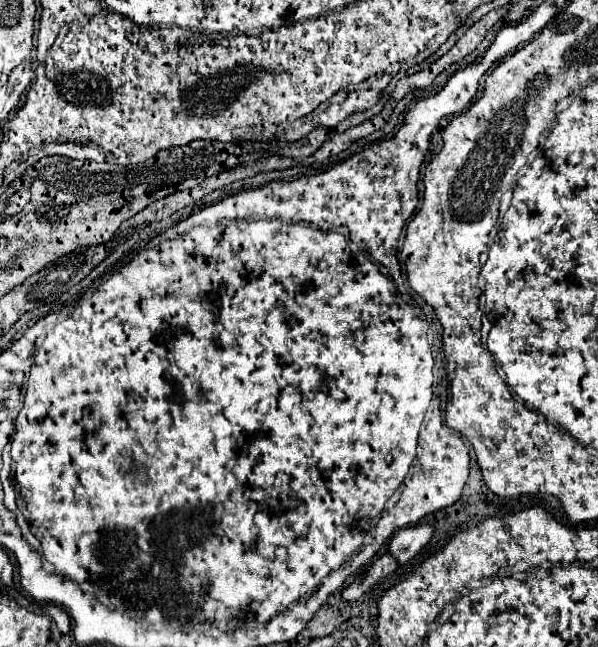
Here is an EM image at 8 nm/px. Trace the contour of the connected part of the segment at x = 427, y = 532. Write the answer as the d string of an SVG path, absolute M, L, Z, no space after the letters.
M414 525L414 527L400 529L392 537L388 545L388 553L400 565L406 565L422 551L422 547L430 541L430 537L432 537L432 525Z

